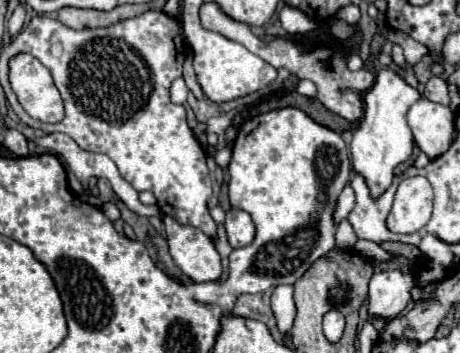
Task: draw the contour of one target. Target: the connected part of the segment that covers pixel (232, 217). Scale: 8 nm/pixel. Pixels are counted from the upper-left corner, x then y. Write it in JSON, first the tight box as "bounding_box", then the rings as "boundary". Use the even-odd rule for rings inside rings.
{"bounding_box":[225,209,255,247],"boundary":[[[231,209],[227,213],[227,221],[225,221],[225,229],[227,229],[227,237],[231,247],[245,247],[253,241],[255,237],[255,223],[251,219],[249,213],[241,211],[241,209]]]}

